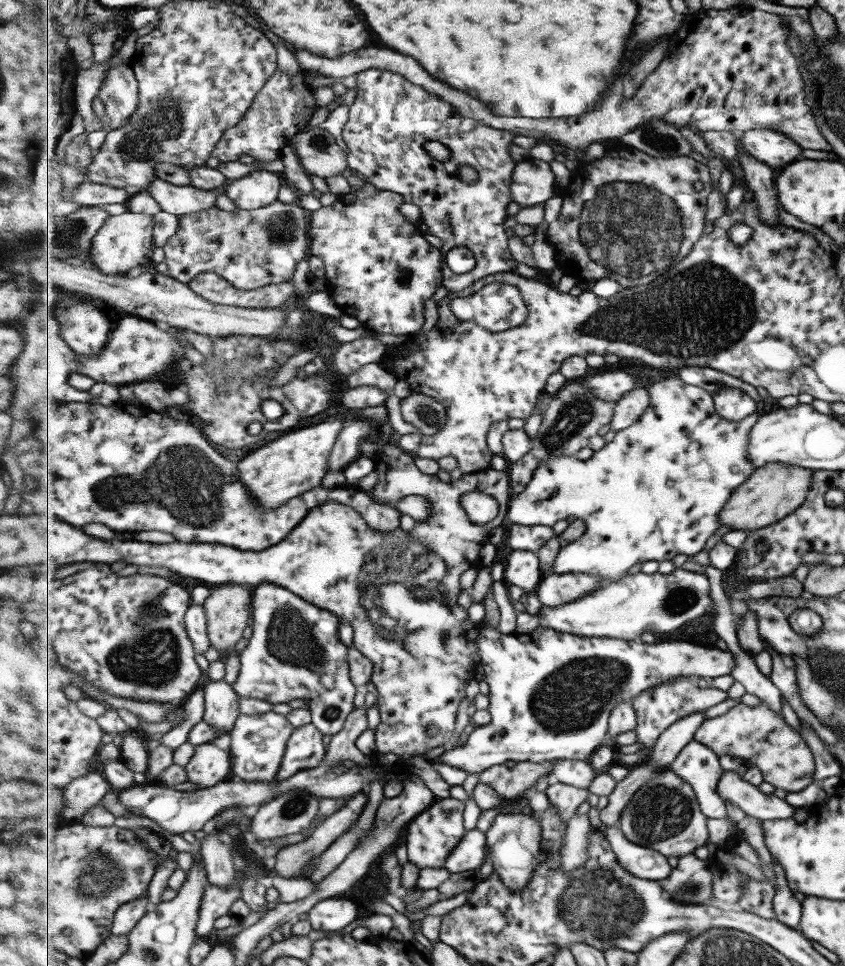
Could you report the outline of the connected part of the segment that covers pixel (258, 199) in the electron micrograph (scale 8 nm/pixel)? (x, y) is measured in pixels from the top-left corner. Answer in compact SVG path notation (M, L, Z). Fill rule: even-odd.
M268 170L252 171L230 182L226 193L239 208L257 210L278 202L284 179Z

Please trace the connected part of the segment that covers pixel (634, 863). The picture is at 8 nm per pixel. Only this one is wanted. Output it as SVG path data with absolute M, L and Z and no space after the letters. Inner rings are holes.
M620 827L608 828L607 838L613 844L622 866L634 876L644 880L664 880L675 868L672 868L669 856L663 852L632 842Z

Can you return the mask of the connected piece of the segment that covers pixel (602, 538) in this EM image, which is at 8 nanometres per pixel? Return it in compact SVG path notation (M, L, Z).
M680 377L659 381L649 389L653 406L646 409L636 424L619 431L615 439L594 452L591 459L561 456L547 460L529 487L512 498L509 519L515 524L556 526L556 522L570 516L586 521L589 529L573 544L566 543L552 574L587 572L613 582L624 579L630 568L648 560L664 563L680 554L700 554L712 534L724 525L721 512L733 494L756 472L757 466L749 459L749 448L751 432L760 414L740 422L726 420L718 412L714 393L688 384Z

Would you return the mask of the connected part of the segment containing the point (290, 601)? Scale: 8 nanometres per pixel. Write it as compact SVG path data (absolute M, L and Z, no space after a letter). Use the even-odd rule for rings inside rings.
M265 582L256 587L253 600L253 636L248 646L240 653L241 670L237 682L233 685L241 698L258 698L274 704L304 699L313 713L313 724L322 733L334 736L346 728L349 717L356 711L356 690L349 659L348 646L341 637L342 618L330 609L311 603L305 597L292 592L280 584ZM330 675L336 679L333 688L326 688L322 678Z

